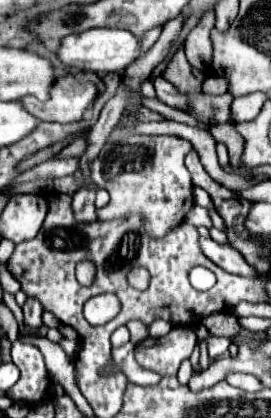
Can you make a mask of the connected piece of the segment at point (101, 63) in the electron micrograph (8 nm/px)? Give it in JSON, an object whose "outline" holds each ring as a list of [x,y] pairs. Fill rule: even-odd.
{"outline":[[[88,29],[78,35],[68,35],[60,41],[58,59],[70,67],[80,71],[94,71],[94,73],[110,73],[110,71],[124,71],[132,61],[140,55],[140,39],[136,39],[126,29]]]}

